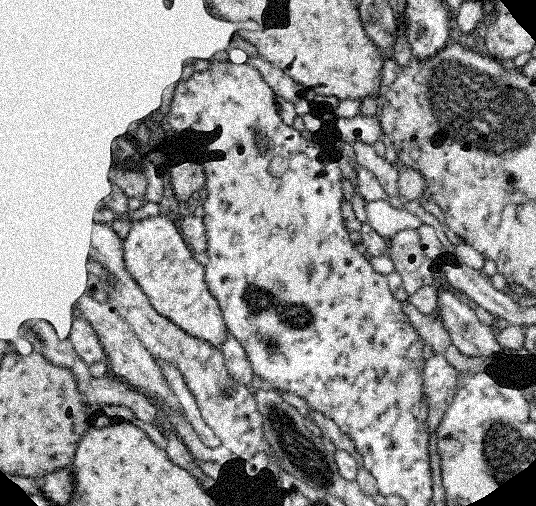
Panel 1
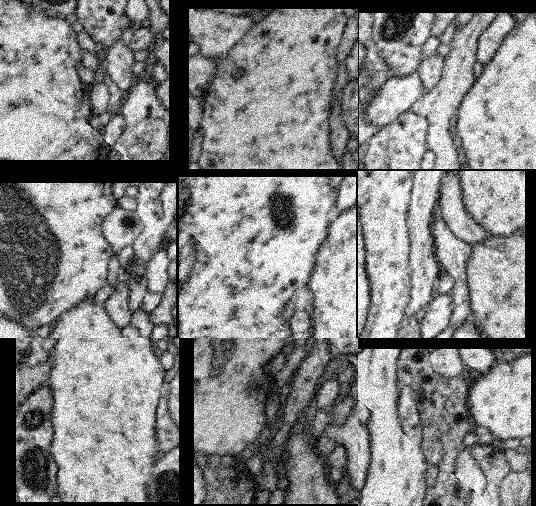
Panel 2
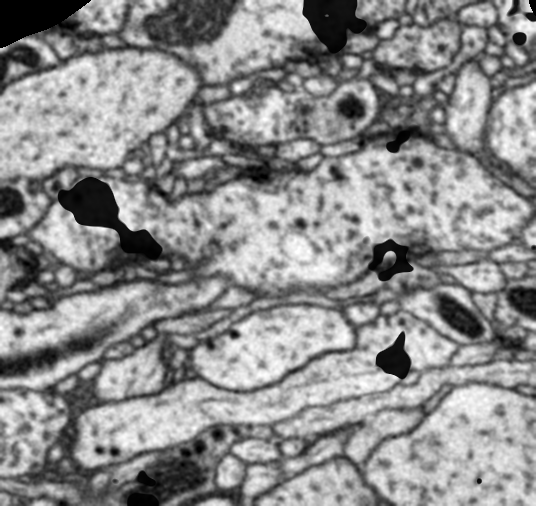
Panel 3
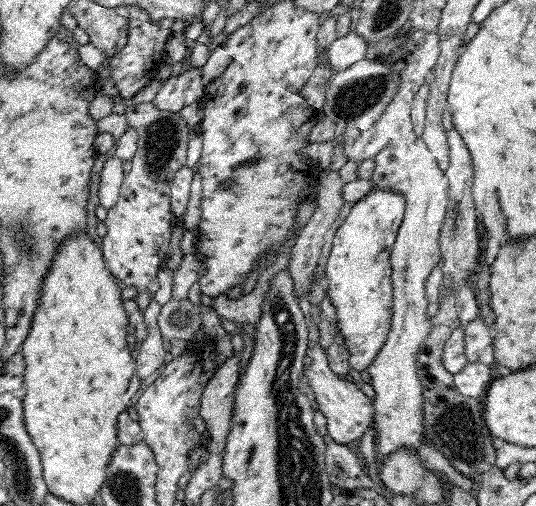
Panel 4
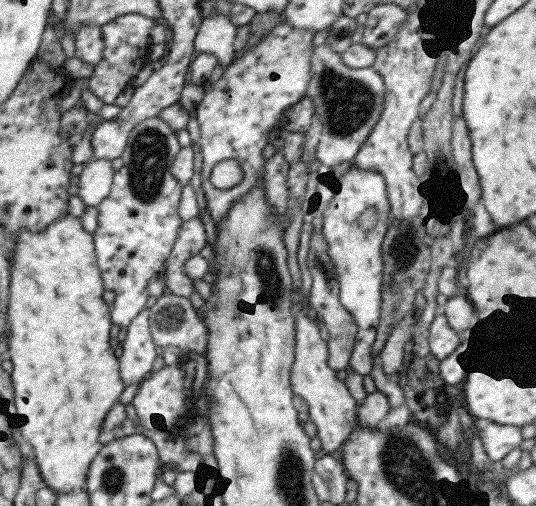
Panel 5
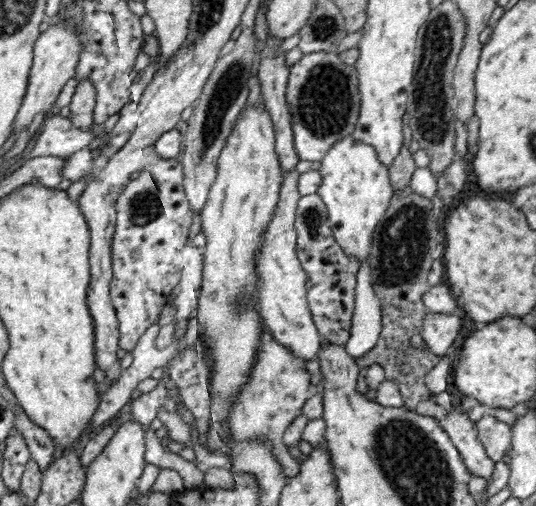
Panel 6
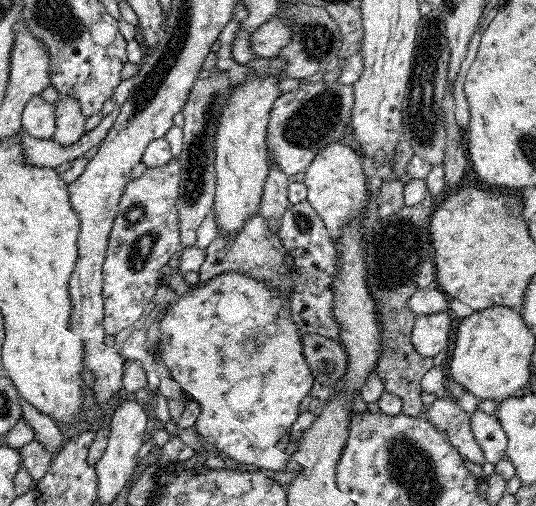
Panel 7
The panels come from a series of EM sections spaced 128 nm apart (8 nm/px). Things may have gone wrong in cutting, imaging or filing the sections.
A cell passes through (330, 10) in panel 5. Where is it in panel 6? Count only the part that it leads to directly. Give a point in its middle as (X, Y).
(290, 10)

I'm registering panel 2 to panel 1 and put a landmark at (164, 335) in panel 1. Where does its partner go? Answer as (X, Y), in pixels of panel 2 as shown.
(379, 259)

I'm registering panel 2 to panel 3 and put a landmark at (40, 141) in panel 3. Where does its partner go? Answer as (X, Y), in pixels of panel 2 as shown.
(113, 435)

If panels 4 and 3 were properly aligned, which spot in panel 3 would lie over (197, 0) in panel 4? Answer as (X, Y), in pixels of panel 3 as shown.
(475, 108)

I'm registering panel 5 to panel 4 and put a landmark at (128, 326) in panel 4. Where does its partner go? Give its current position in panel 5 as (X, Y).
(116, 322)

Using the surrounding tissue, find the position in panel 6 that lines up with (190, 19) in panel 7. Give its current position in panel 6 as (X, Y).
(211, 7)

